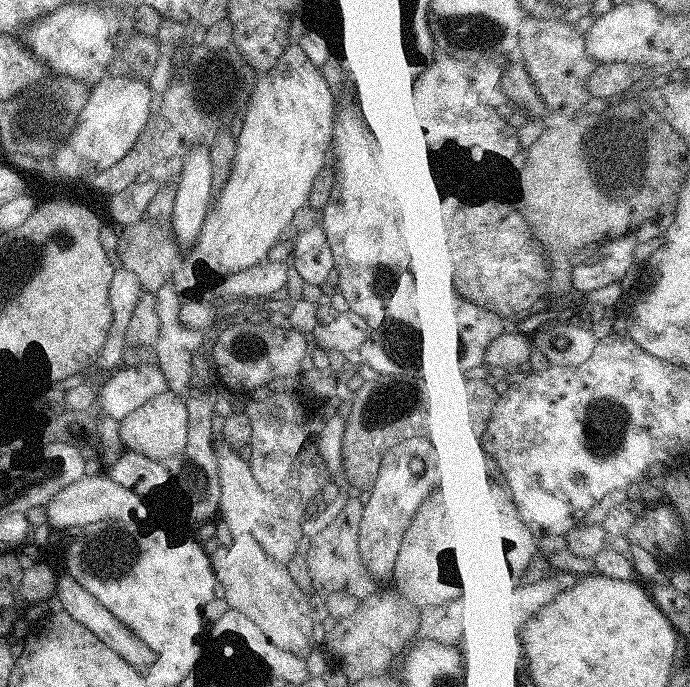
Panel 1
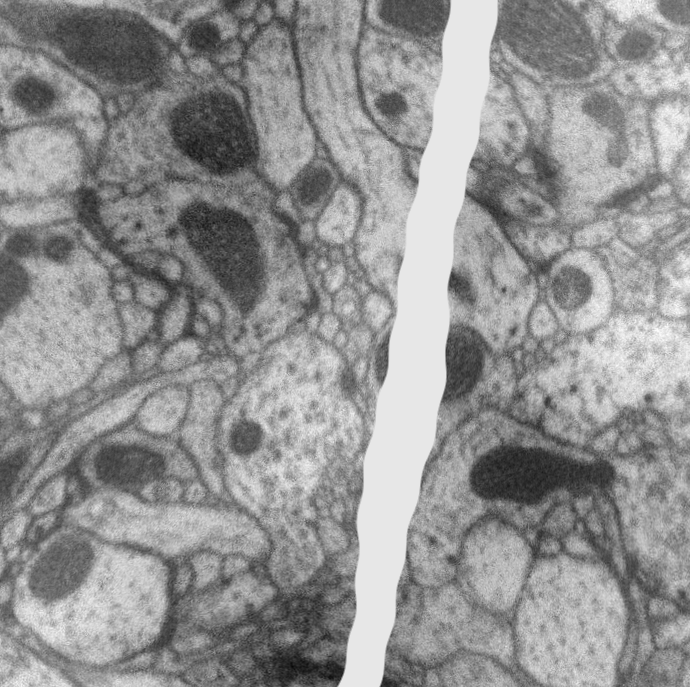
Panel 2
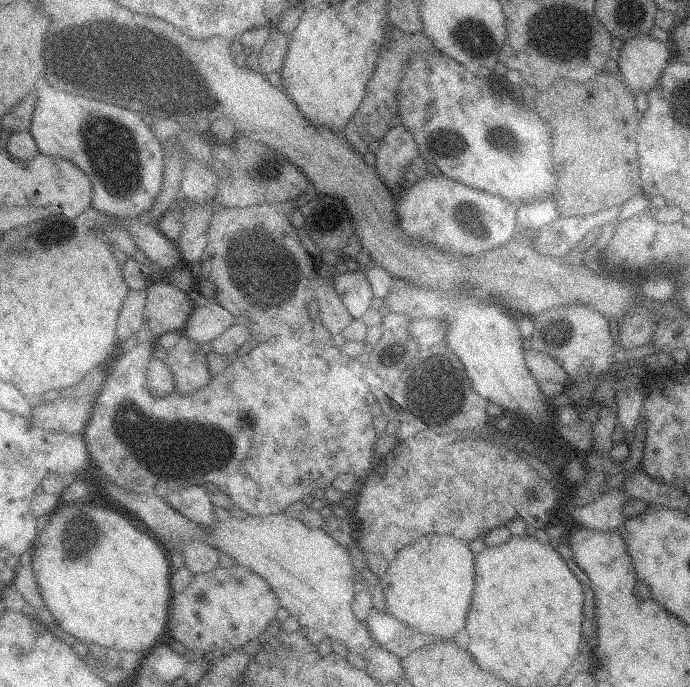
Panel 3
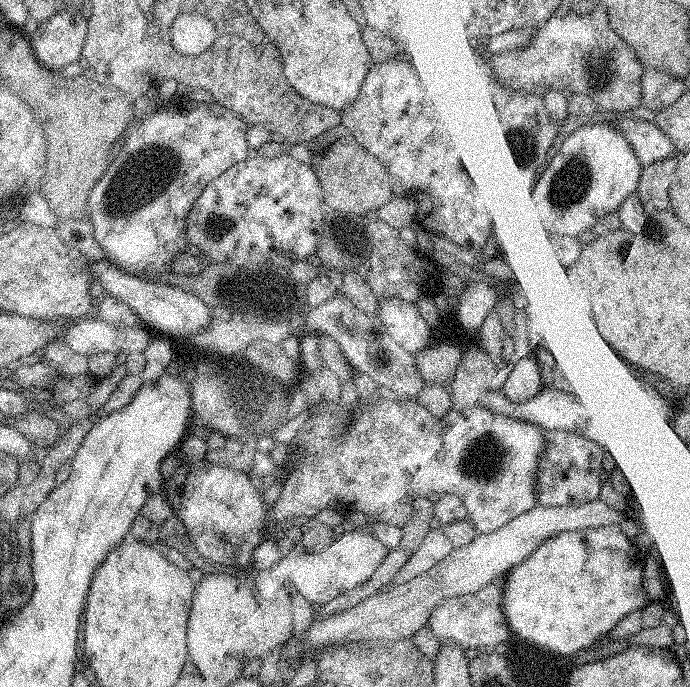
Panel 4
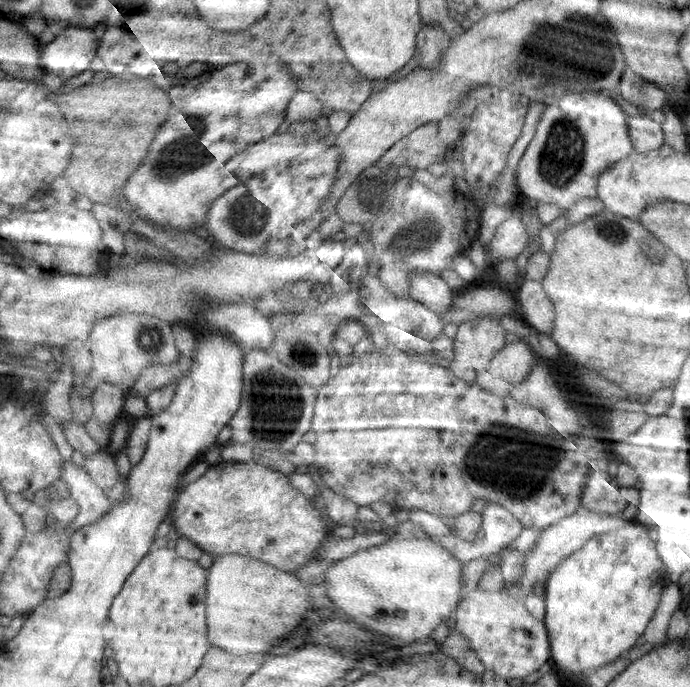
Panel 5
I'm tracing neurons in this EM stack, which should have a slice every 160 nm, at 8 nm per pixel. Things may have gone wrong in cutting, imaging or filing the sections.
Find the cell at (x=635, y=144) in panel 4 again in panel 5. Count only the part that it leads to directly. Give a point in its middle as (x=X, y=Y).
(x=645, y=133)

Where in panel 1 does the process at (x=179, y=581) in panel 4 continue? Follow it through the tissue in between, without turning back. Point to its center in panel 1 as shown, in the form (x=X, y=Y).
(x=604, y=648)

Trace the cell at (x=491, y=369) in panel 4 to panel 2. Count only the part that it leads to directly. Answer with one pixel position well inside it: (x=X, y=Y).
(x=197, y=432)

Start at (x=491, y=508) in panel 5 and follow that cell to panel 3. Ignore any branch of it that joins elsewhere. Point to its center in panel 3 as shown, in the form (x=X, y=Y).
(x=194, y=503)

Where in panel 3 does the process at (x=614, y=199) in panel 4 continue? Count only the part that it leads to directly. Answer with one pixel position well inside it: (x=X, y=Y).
(x=121, y=155)

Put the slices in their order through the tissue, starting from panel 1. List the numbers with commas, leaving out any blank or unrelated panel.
1, 2, 3, 5, 4

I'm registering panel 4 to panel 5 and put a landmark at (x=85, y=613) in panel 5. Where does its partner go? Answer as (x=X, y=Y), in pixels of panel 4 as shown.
(x=56, y=620)

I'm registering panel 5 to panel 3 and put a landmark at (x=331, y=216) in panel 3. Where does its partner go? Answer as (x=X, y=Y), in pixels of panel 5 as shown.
(x=362, y=184)

